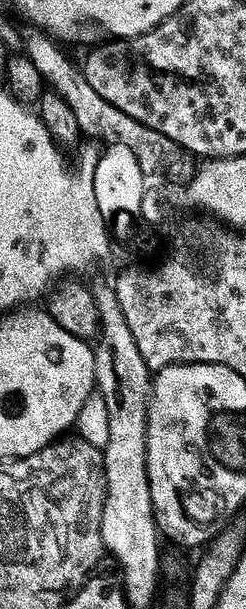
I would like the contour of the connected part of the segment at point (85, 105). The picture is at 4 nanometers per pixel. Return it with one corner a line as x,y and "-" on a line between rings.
32,29
24,39
23,50
30,57
30,61
34,61
38,73
42,73
45,84
51,90
57,91
66,101
66,105
70,105
70,109
74,109
74,117
78,117
78,125
85,136
105,139
103,142
108,145
114,143
126,145
126,149
130,149
130,153
134,153
134,157
142,161
176,159
182,155
182,148
174,141
170,141
170,137
134,121
134,117
126,117
122,109
110,105
110,101
106,101
103,97
98,97
98,93
91,88
90,81
86,81
78,63
75,63
63,49
65,50
51,34
40,29

